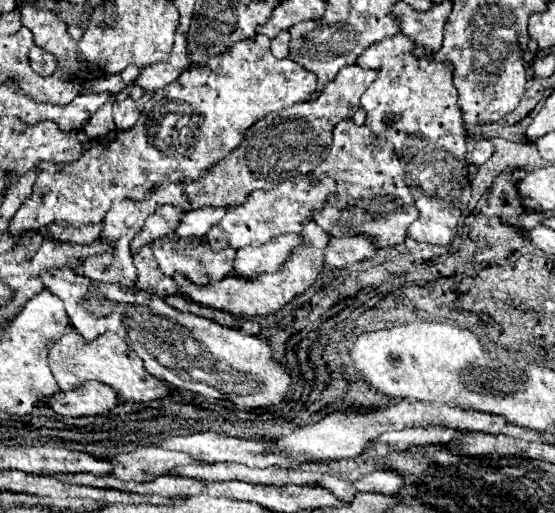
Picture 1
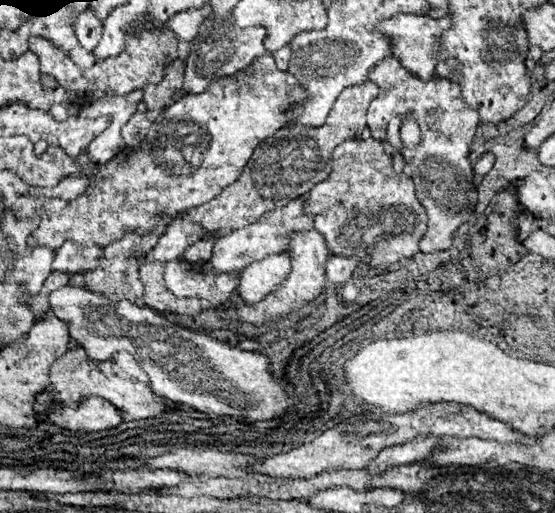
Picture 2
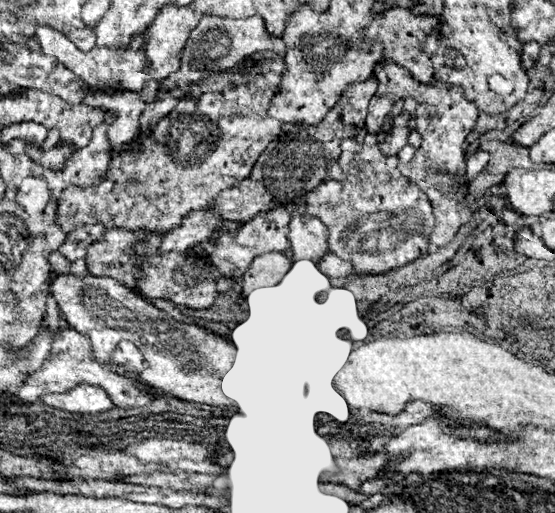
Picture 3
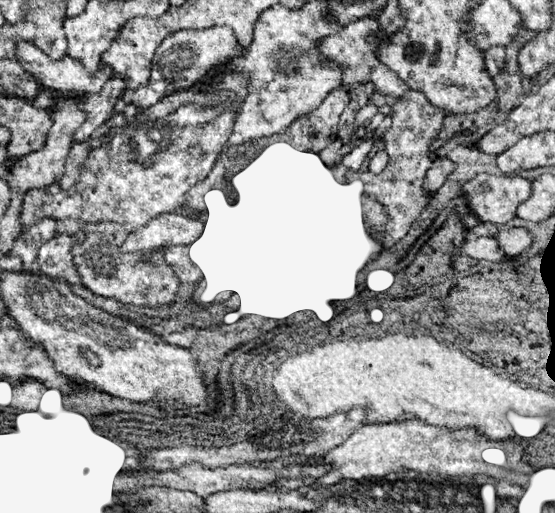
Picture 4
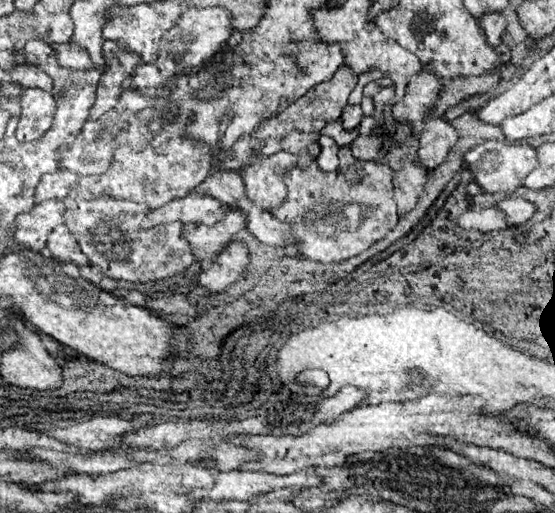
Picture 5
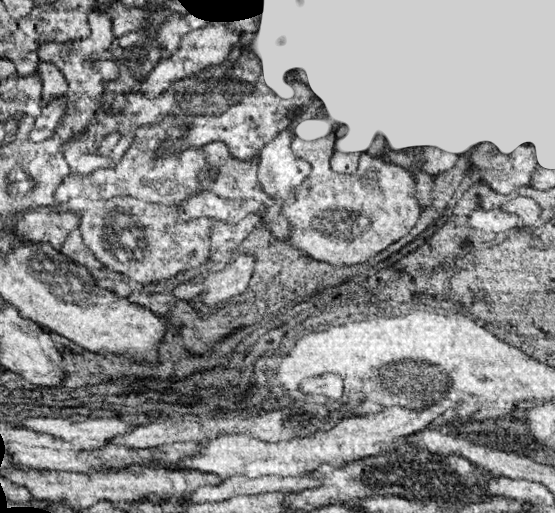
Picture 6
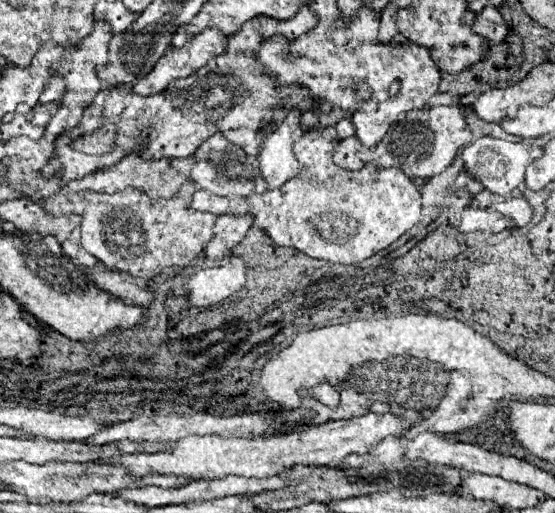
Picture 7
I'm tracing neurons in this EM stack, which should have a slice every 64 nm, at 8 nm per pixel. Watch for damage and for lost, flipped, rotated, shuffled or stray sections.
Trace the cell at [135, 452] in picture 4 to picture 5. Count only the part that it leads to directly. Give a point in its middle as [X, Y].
[101, 432]

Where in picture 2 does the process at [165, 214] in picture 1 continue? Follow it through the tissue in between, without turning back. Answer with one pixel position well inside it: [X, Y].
[183, 234]

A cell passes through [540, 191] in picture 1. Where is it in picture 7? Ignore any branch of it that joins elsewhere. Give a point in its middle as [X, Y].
[500, 166]

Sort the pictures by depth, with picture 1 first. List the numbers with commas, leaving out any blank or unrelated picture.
1, 2, 3, 4, 5, 6, 7

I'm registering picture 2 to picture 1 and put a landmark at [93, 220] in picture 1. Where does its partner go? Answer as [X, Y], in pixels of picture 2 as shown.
[102, 242]

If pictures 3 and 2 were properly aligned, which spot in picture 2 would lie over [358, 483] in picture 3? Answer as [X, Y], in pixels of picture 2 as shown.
[359, 483]

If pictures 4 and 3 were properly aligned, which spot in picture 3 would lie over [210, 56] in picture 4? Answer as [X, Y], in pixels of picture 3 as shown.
[239, 46]

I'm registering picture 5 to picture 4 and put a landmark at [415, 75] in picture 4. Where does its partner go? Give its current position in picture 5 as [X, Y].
[422, 49]

